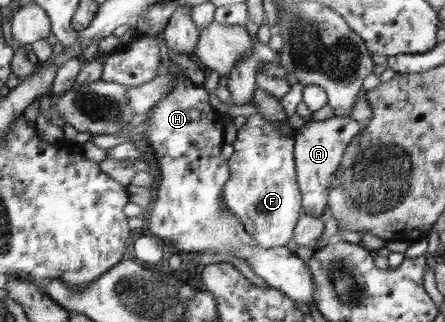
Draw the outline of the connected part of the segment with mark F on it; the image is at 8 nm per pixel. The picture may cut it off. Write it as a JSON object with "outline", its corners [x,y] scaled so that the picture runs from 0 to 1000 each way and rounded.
{"outline":[[[575,354],[555,360],[555,376],[535,401],[521,450],[526,475],[515,491],[521,547],[503,581],[503,612],[499,612],[503,643],[546,689],[551,720],[569,733],[569,758],[602,776],[645,761],[652,742],[661,742],[665,699],[683,652],[681,602],[672,590],[667,534],[663,534],[663,413],[640,425],[640,413],[631,416],[629,391],[620,379],[598,376],[584,354]]]}

